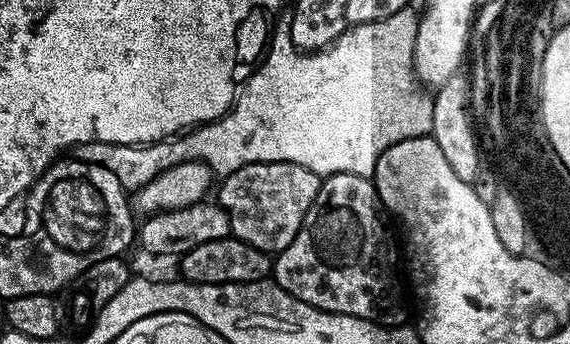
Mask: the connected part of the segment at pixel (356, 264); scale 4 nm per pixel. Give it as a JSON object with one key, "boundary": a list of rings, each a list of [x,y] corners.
{"boundary":[[[335,174],[322,179],[307,214],[301,217],[301,226],[289,236],[289,245],[276,253],[271,279],[299,302],[310,304],[324,312],[347,314],[370,320],[387,327],[404,325],[405,300],[397,281],[397,244],[385,225],[386,213],[377,186],[372,179],[359,174]]]}

